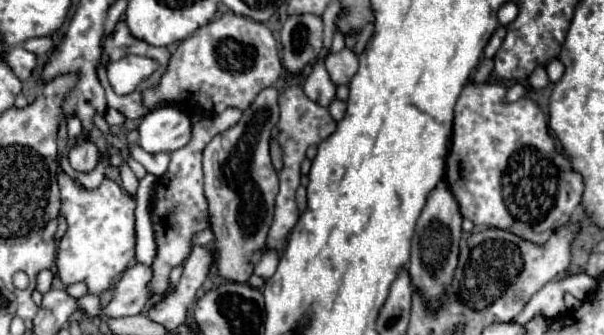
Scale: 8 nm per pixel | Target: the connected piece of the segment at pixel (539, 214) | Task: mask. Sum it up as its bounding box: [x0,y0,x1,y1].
[446,83,584,245]

